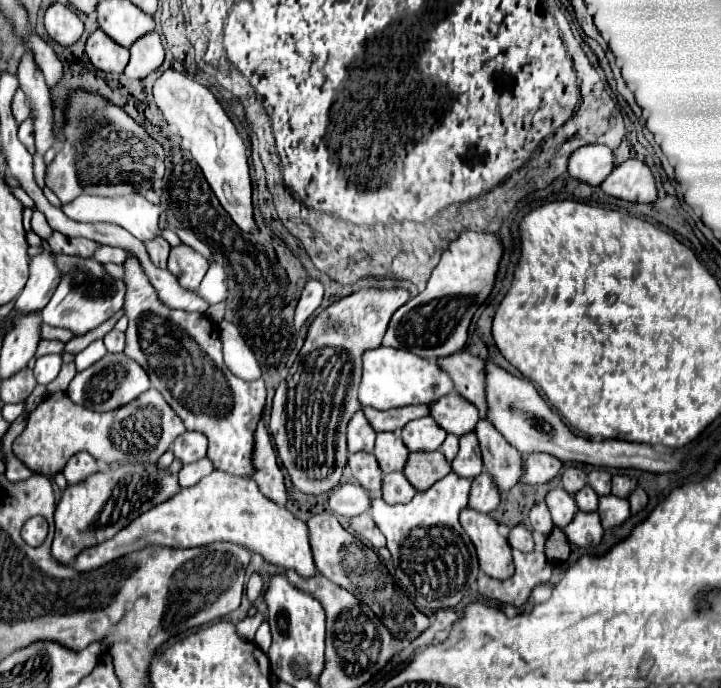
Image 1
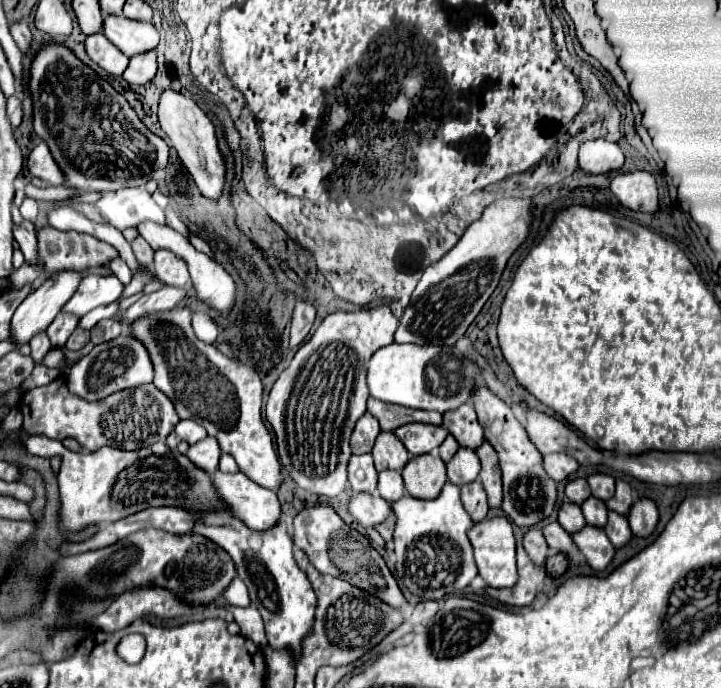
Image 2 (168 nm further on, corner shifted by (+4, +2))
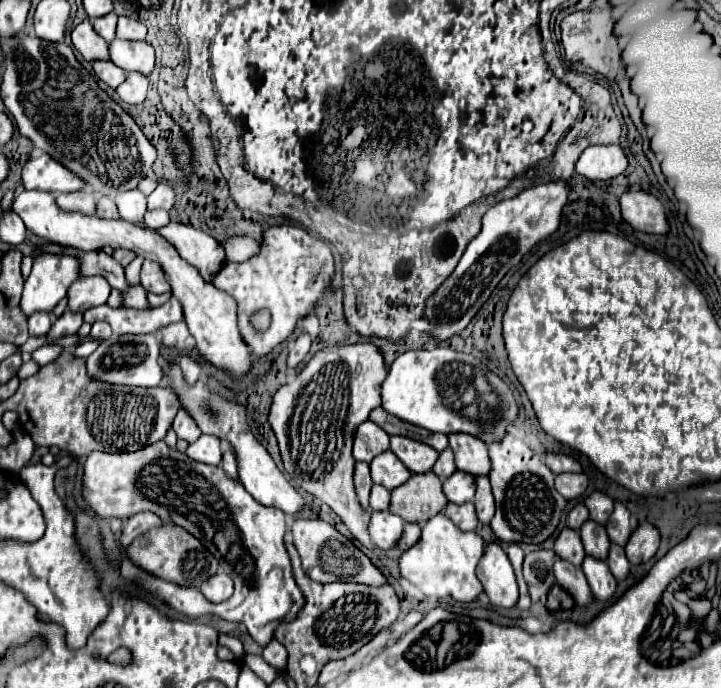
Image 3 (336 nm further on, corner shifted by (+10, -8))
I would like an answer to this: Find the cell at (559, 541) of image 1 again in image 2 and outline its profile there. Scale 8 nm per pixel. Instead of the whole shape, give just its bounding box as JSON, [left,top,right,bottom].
[547,554,569,578]

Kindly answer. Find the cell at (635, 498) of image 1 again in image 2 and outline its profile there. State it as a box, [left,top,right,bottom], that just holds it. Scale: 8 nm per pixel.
[627,498,659,538]

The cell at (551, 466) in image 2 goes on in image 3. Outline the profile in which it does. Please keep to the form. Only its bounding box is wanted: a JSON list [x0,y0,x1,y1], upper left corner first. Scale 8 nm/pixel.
[555,474,587,498]

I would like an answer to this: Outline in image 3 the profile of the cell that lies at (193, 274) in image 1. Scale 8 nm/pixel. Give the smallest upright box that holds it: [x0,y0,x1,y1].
[141,260,171,294]

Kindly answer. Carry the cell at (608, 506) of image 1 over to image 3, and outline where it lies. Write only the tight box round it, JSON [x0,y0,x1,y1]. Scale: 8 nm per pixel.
[607,544,629,578]

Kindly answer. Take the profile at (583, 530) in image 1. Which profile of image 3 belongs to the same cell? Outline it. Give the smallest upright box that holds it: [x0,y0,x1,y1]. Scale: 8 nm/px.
[581,556,617,600]

